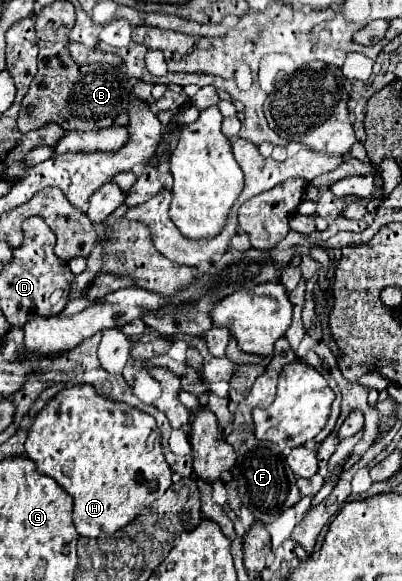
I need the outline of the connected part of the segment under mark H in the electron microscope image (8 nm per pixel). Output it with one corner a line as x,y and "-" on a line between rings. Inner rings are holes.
89,384
65,388
37,414
25,442
25,454
35,462
41,474
53,478
73,496
73,522
79,536
97,538
117,532
133,522
143,508
151,506
171,486
171,468
159,444
155,418
123,402
99,396

